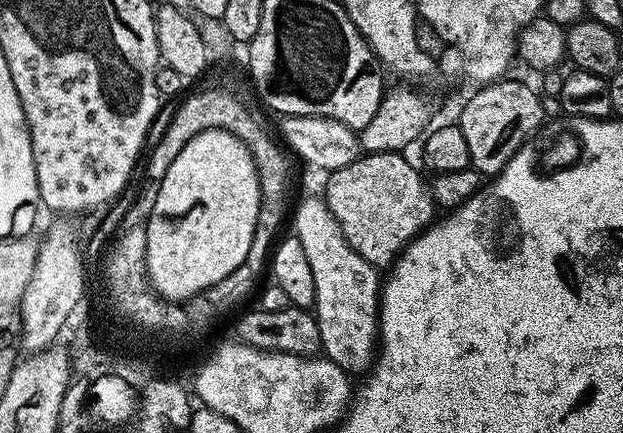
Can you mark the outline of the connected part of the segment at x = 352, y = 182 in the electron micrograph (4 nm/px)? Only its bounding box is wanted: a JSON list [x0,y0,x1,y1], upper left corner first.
[324,152,436,267]

